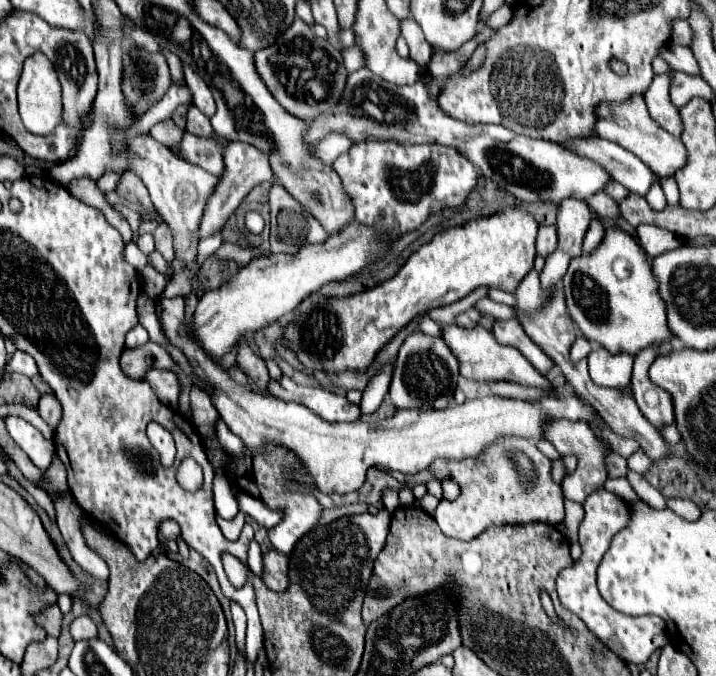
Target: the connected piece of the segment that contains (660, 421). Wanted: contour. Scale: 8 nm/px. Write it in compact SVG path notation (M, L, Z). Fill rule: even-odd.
M642 350L634 360L634 376L632 376L632 396L646 416L646 420L662 430L668 424L676 422L674 416L674 400L660 386L652 384L648 378L648 366L654 362L656 350Z

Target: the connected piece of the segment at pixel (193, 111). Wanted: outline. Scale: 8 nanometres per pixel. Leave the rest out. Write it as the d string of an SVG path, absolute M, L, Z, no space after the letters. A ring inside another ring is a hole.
M190 108L188 110L188 124L186 124L186 130L194 136L206 136L206 138L214 138L214 130L210 126L210 120L198 110L198 108ZM206 118L206 120L204 120Z

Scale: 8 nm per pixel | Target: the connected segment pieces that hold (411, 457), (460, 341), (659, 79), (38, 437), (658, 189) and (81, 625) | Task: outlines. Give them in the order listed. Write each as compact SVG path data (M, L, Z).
M168 298L160 300L162 306L162 328L168 340L180 348L196 374L210 382L216 388L212 404L220 412L226 426L244 440L244 444L252 450L260 450L262 446L278 446L292 452L300 462L302 470L314 478L314 484L320 492L330 494L346 494L358 490L366 478L366 470L370 466L382 466L406 476L414 476L434 464L436 458L442 460L466 460L480 458L484 448L492 446L500 436L516 436L538 442L544 438L544 428L548 420L566 418L572 422L596 422L602 438L610 444L612 452L628 458L640 446L634 440L620 438L614 434L606 422L596 414L596 410L582 400L578 394L560 394L560 396L544 396L536 402L502 398L502 396L486 396L476 400L466 400L462 406L448 406L444 410L398 410L390 420L382 420L370 426L368 420L356 422L328 422L312 414L306 406L284 402L274 396L260 396L250 388L238 386L222 366L208 358L204 350L196 342L186 336L184 322L184 298Z
M448 324L442 326L442 338L444 342L450 346L450 350L456 354L458 362L460 362L460 374L468 380L476 380L476 382L492 382L492 380L510 380L510 382L518 382L518 384L526 384L526 386L538 386L538 388L550 388L550 382L538 374L538 370L512 346L504 346L498 344L492 338L492 332L476 326L476 328L460 328L456 324Z
M672 70L654 76L652 86L646 90L646 102L648 108L652 112L652 116L656 118L656 122L668 130L672 136L680 136L682 134L682 122L678 116L678 110L672 106L670 98L668 98L668 90L672 84Z
M6 416L6 430L38 468L48 468L52 464L52 458L56 454L54 442L46 440L30 422L20 416Z
M660 183L653 184L645 198L651 208L656 211L663 210L667 205L667 201Z
M78 616L70 624L70 634L74 640L82 640L82 638L96 638L98 630L88 616Z

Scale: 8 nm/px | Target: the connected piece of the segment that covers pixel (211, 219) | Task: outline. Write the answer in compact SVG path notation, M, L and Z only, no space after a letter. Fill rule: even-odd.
M228 142L224 146L224 172L220 176L220 182L216 184L206 210L202 214L200 220L200 228L198 228L198 238L208 238L214 232L222 230L222 226L228 222L228 218L232 216L232 212L238 208L238 204L242 202L242 198L260 182L268 182L272 180L272 170L268 166L268 156L260 154L260 150L256 150L254 146L248 146L246 142Z

